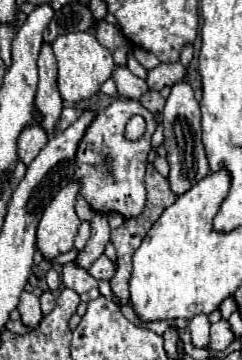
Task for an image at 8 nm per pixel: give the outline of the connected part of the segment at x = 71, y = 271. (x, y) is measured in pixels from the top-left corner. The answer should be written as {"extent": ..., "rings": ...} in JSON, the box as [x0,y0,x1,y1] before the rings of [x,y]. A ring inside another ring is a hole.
{"extent":[62,263,100,317],"rings":[[[66,263],[64,265],[64,271],[62,271],[62,281],[66,287],[74,289],[78,295],[80,295],[80,305],[78,305],[78,315],[82,317],[86,313],[86,305],[100,297],[98,293],[98,281],[92,281],[90,273],[80,269],[76,263]]]}

